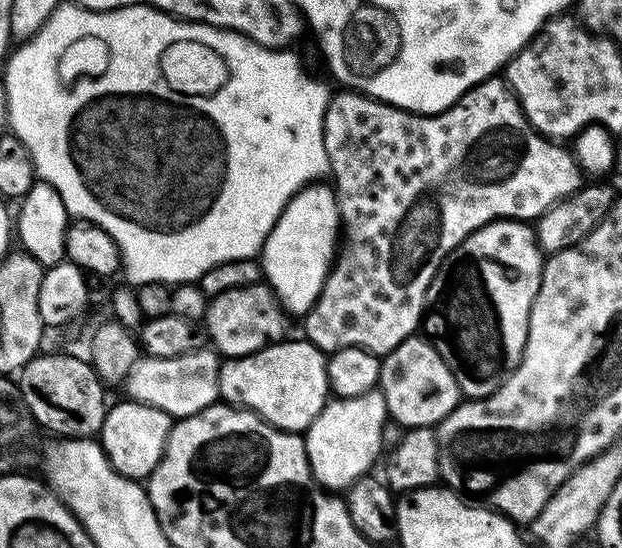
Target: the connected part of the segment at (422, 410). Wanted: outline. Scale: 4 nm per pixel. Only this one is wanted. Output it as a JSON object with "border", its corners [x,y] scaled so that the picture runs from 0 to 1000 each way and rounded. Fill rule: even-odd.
{"border":[[[666,611],[654,617],[641,633],[635,633],[627,644],[617,646],[613,659],[613,684],[609,690],[609,715],[619,730],[619,750],[627,763],[632,761],[650,781],[658,786],[677,786],[677,781],[696,779],[696,765],[706,765],[715,746],[715,706],[735,706],[735,703],[715,703],[719,692],[727,692],[728,684],[715,684],[725,672],[722,661],[714,659],[701,628],[691,626],[682,613]],[[693,703],[706,703],[706,721],[693,721]]]}

